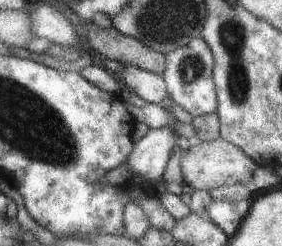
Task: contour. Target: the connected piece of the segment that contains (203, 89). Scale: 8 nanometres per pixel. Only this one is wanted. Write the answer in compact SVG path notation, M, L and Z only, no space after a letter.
M201 35L167 53L165 62L166 67L161 76L176 105L180 105L193 118L217 111L217 93L213 82L213 55Z

